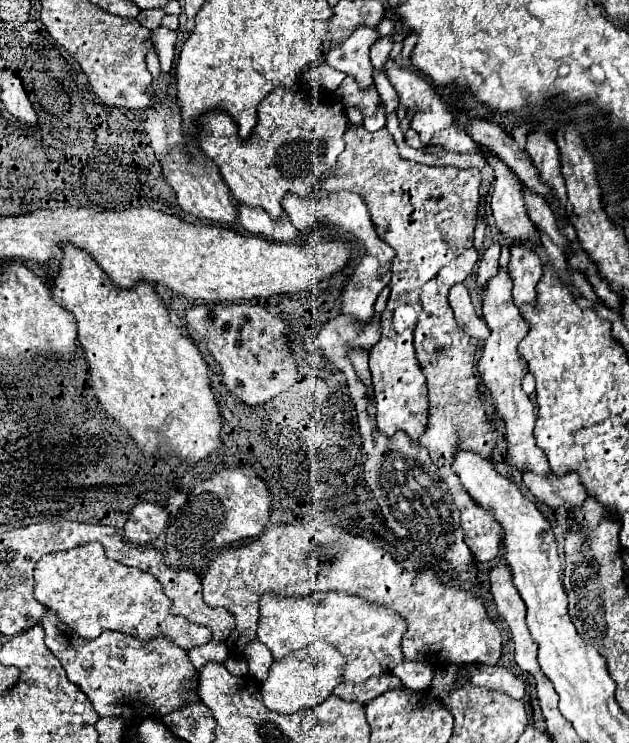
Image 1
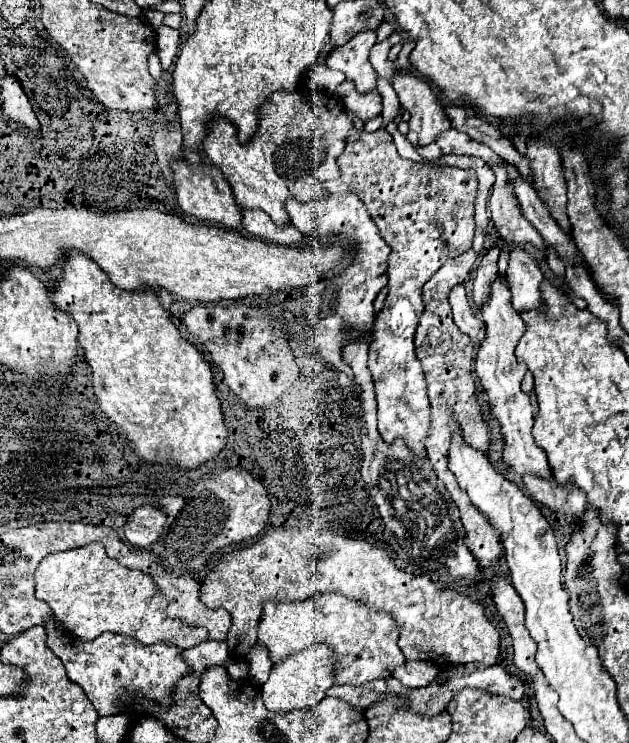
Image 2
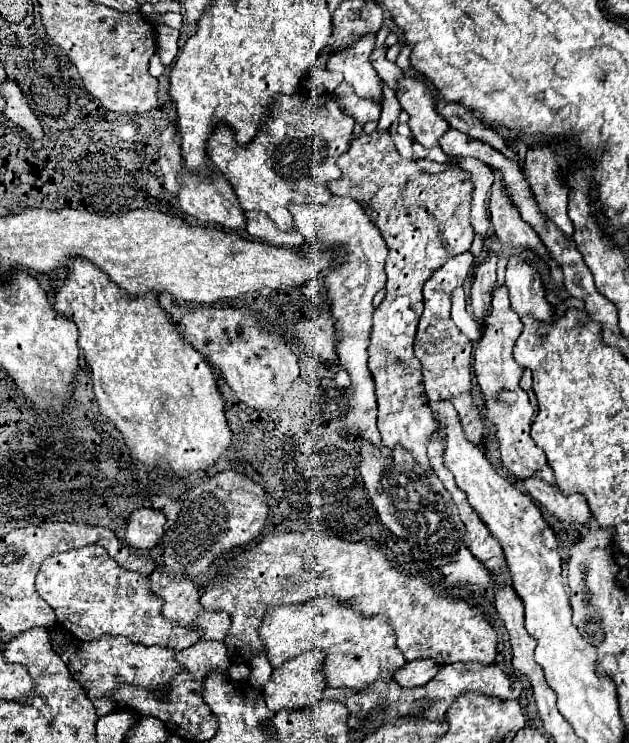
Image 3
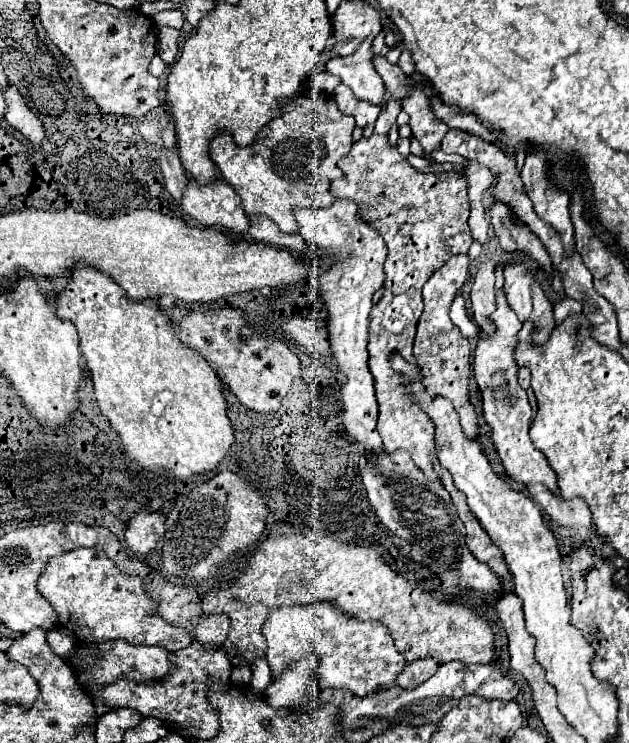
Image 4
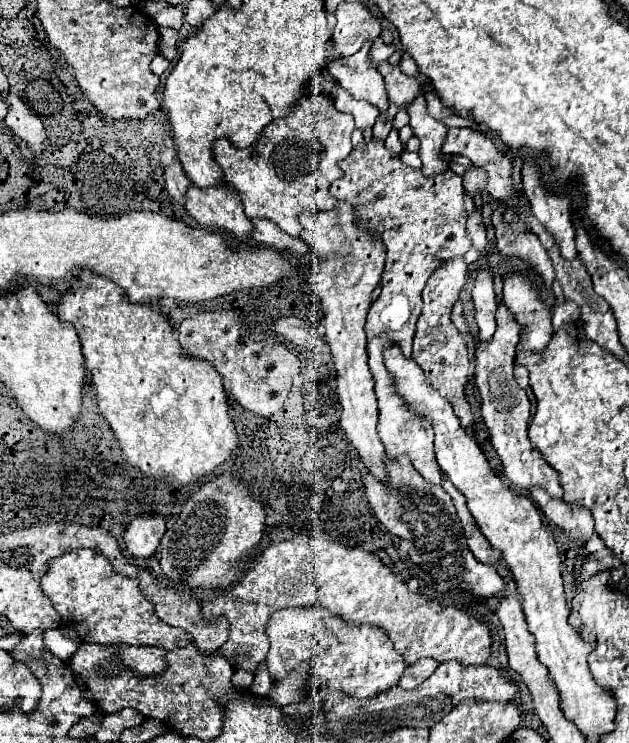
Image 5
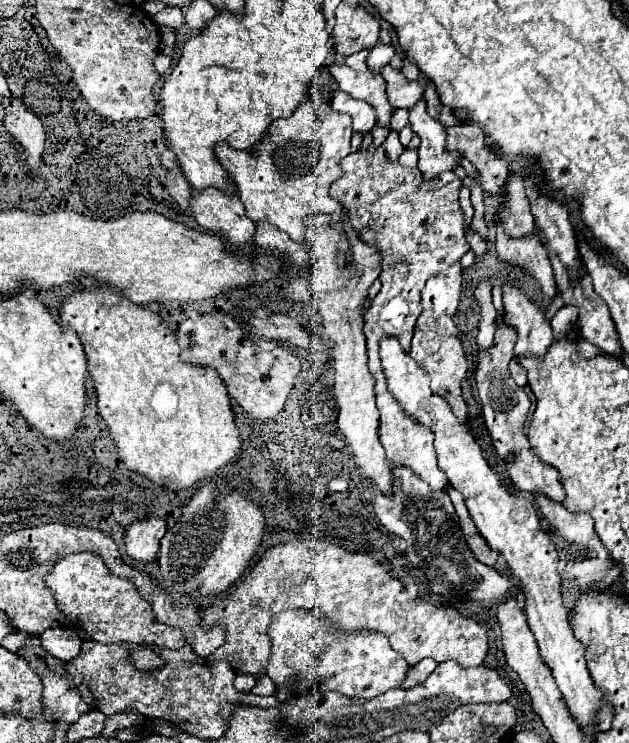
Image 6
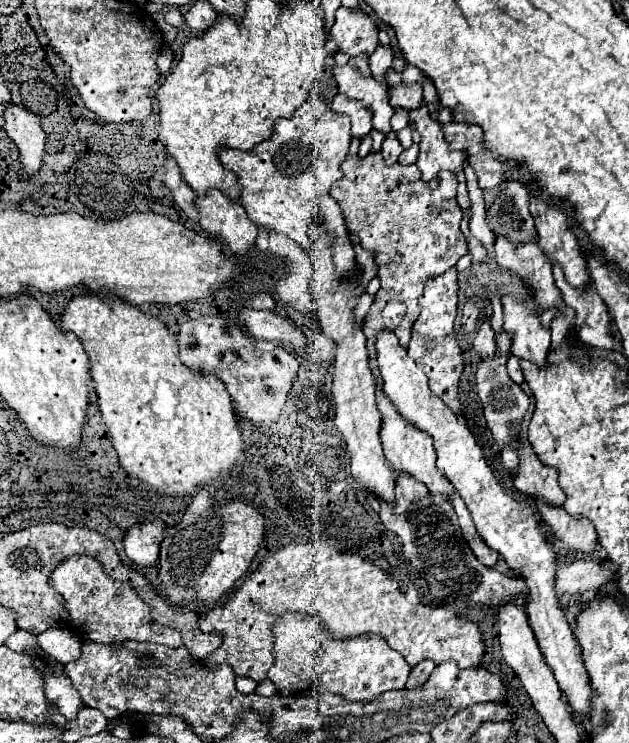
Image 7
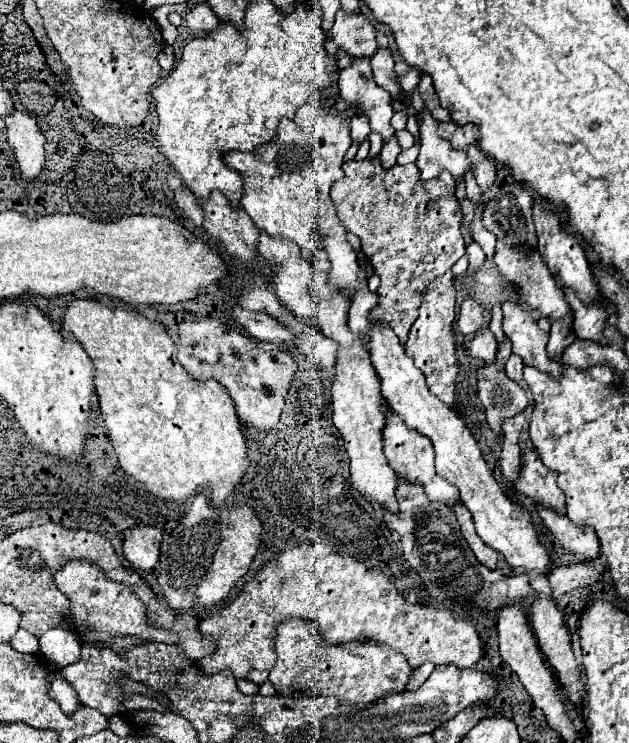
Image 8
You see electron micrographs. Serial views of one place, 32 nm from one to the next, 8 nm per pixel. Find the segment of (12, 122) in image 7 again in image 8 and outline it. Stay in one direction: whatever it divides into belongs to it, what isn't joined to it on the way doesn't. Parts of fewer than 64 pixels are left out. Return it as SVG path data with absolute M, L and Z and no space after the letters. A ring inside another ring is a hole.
M16 110L12 116L6 118L6 128L8 144L14 148L16 154L18 172L26 182L34 182L44 170L44 142L46 142L46 138L38 130L36 118Z

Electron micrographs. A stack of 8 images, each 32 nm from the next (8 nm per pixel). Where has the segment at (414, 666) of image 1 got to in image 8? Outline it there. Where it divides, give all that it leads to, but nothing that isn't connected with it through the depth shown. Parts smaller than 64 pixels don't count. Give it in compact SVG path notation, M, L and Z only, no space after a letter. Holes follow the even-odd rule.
M426 662L426 664L418 666L418 668L412 672L406 690L414 691L416 688L420 688L420 686L428 680L428 676L430 676L432 672L434 672L434 664L432 664L432 662Z

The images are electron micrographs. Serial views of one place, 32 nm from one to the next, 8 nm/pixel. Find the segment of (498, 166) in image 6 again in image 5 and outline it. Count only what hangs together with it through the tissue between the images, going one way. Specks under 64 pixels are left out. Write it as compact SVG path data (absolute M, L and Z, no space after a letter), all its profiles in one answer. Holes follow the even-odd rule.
M450 128L446 142L446 154L466 156L474 166L488 174L486 192L498 200L510 202L512 192L512 160L502 154L492 140L474 128Z

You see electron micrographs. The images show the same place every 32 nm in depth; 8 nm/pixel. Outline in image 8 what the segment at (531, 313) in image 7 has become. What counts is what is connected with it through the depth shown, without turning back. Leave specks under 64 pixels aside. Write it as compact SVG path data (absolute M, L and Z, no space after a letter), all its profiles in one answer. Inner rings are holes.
M504 302L502 310L504 310L504 332L512 340L514 354L518 354L524 360L524 364L560 378L562 366L548 358L546 354L548 334L536 326L538 320L536 314L528 306L514 302Z

